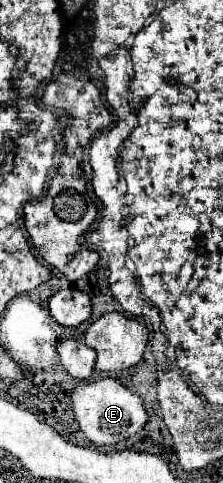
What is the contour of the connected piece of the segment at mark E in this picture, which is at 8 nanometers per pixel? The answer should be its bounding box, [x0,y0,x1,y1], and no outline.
[59,377,149,447]

